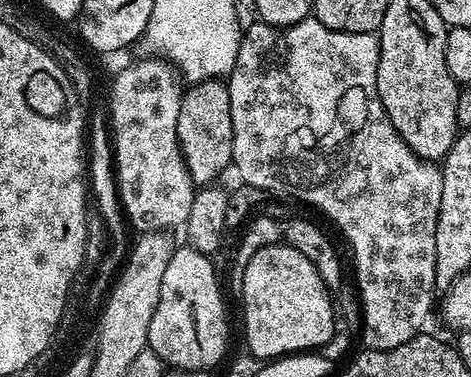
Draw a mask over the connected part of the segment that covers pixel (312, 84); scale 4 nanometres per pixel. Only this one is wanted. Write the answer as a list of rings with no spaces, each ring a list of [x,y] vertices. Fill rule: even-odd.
[[[313,17],[309,19],[301,19],[300,22],[294,23],[291,27],[273,27],[270,23],[254,21],[251,27],[247,26],[242,33],[240,41],[240,53],[236,53],[236,65],[228,76],[228,86],[230,89],[230,112],[232,113],[232,153],[234,154],[233,170],[238,170],[238,175],[243,184],[255,186],[265,193],[271,191],[279,191],[282,195],[295,195],[298,199],[303,199],[306,203],[311,203],[318,211],[323,211],[336,226],[342,230],[344,238],[350,242],[350,247],[354,250],[354,275],[356,280],[356,294],[360,300],[360,318],[362,317],[362,344],[361,346],[368,351],[387,351],[388,349],[396,349],[396,345],[404,345],[404,341],[408,341],[414,335],[419,334],[423,330],[422,327],[426,323],[426,318],[430,315],[430,310],[435,310],[436,299],[434,303],[434,294],[436,294],[436,221],[440,213],[440,192],[444,190],[444,181],[442,180],[442,169],[437,162],[421,159],[416,157],[416,153],[412,153],[412,149],[408,149],[408,145],[404,145],[404,141],[400,137],[400,133],[396,133],[396,129],[392,125],[392,121],[386,116],[384,105],[378,96],[376,89],[376,69],[380,61],[380,45],[375,32],[368,33],[344,33],[343,31],[333,31],[323,25],[319,19]]]

